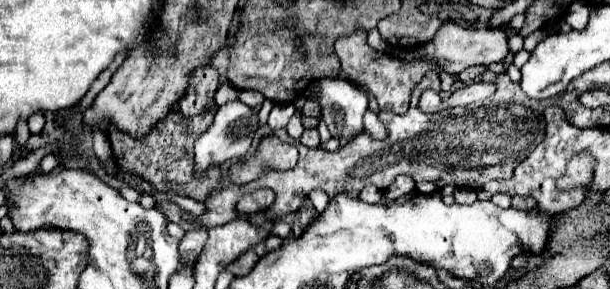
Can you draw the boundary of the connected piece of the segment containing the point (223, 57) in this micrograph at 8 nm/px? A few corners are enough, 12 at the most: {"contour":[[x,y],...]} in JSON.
{"contour":[[227,47],[213,57],[211,65],[219,69],[221,83],[227,77],[229,51]]}

